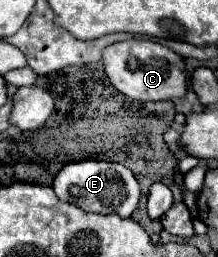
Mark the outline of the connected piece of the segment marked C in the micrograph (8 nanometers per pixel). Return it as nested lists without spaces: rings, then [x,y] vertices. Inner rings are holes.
[[[127,40],[115,42],[103,50],[103,70],[109,82],[125,96],[137,102],[149,100],[173,100],[183,98],[187,92],[185,62],[171,48],[165,48],[153,40]]]

